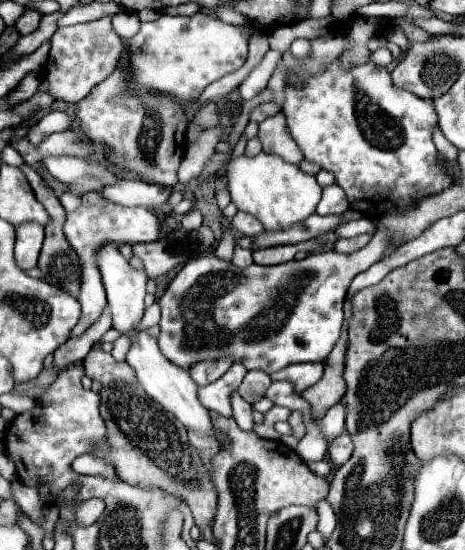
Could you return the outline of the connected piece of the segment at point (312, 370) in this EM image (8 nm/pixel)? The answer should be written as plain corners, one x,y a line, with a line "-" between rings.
289,364
287,368
273,372
273,380
289,380
295,384
295,390
307,390
311,384
319,382
319,376
323,372
323,364

